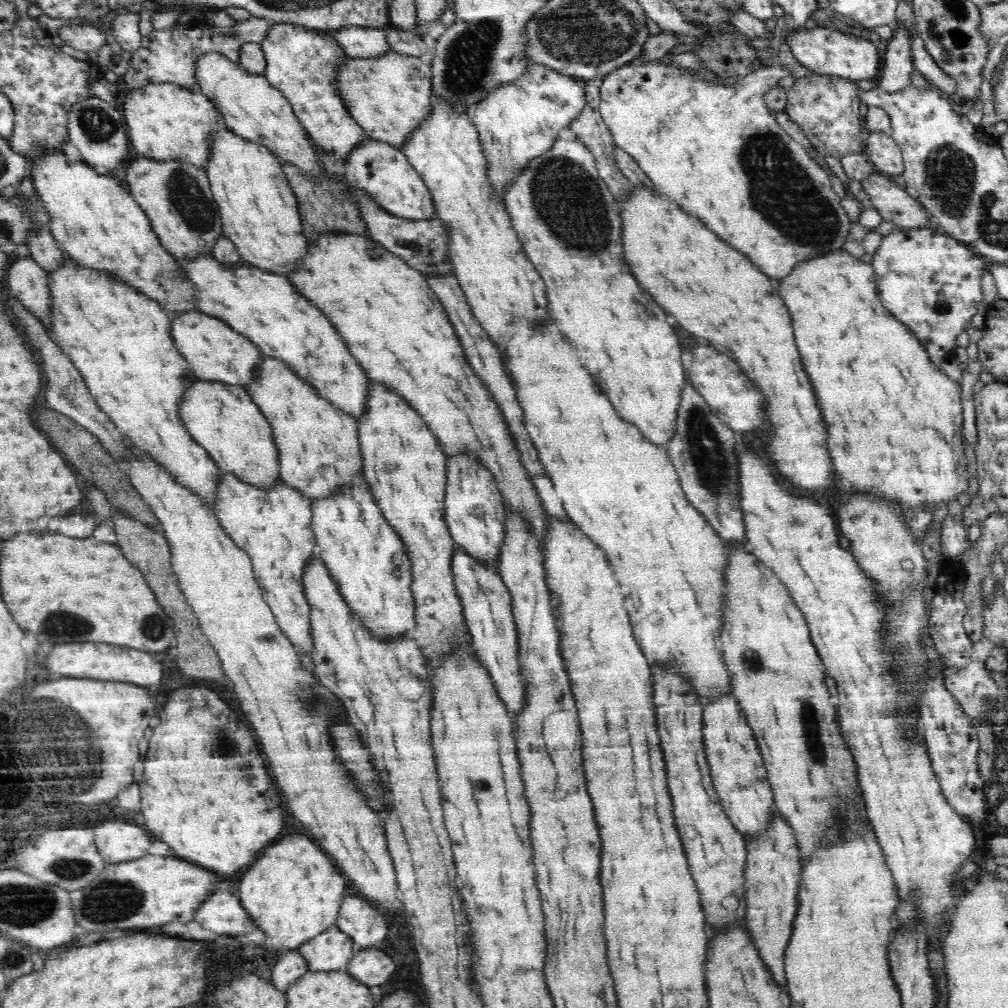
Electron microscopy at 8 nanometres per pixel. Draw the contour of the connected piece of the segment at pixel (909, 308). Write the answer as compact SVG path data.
M928 226L907 231L898 228L893 231L884 238L871 265L877 277L878 296L882 304L921 338L929 349L930 359L941 364L952 357L957 348L957 337L967 328L968 322L977 312L976 304L982 300L980 280L986 270L985 258L974 254L949 235L936 232Z

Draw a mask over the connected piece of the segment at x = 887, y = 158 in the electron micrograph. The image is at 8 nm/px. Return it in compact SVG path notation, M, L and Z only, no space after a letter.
M872 134L867 140L868 149L870 149L870 164L874 170L880 172L886 178L892 180L893 176L902 176L904 174L904 159L900 145L891 137L891 135Z

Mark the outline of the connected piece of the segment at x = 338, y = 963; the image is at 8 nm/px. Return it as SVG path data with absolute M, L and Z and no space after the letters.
M334 924L320 936L302 944L298 951L308 968L307 972L332 972L346 970L356 948Z

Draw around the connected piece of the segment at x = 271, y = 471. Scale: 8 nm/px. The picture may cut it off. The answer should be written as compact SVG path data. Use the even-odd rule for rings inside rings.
M200 381L190 388L190 396L182 402L182 419L192 437L206 448L224 474L234 475L240 482L266 492L283 483L274 429L247 389Z

